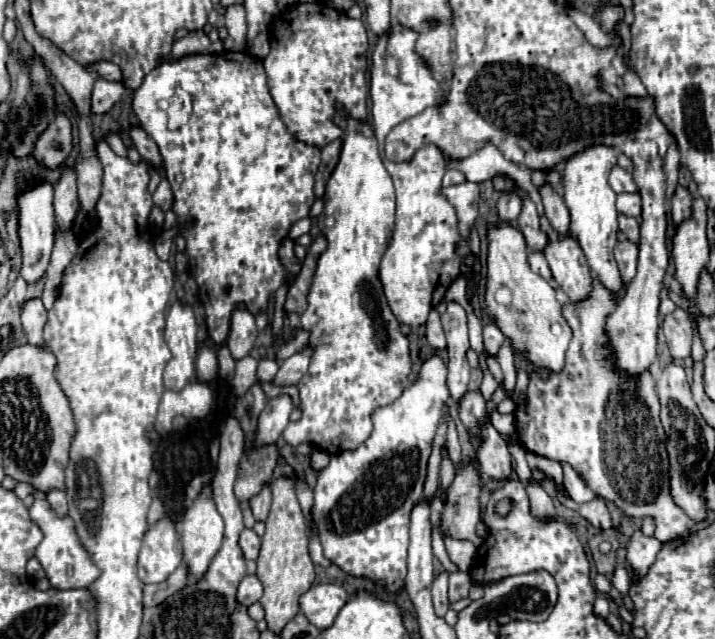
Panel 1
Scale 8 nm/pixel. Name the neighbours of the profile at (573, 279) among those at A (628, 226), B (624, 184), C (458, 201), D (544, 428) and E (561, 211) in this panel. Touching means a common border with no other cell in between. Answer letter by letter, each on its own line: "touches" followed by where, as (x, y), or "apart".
A: apart
B: apart
C: apart
D: touches (584, 298)
E: touches (562, 237)

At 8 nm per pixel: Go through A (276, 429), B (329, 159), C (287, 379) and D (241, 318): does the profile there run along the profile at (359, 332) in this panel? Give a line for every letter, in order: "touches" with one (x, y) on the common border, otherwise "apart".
A: touches (284, 430)
B: touches (335, 167)
C: touches (309, 363)
D: apart

